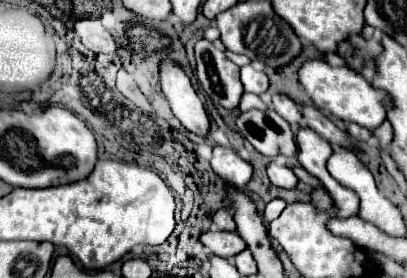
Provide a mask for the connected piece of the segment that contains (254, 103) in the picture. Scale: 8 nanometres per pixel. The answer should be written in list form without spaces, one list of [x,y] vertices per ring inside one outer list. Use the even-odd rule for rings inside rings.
[[[244,93],[242,99],[240,99],[238,109],[240,109],[240,111],[246,111],[246,109],[266,109],[266,105],[264,105],[264,101],[262,101],[258,95]]]

